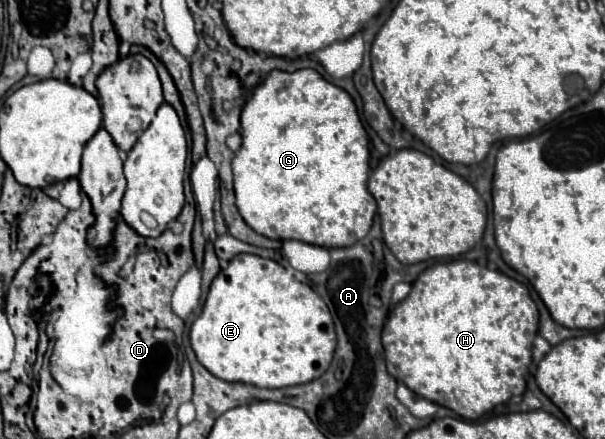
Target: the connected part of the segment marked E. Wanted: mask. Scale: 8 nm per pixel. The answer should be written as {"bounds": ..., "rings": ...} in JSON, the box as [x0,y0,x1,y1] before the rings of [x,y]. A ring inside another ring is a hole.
{"bounds":[190,253,336,389],"rings":[[[242,253],[236,255],[228,267],[222,269],[212,281],[202,313],[192,323],[190,345],[196,353],[196,359],[208,371],[214,371],[214,375],[220,379],[278,389],[308,383],[320,377],[332,361],[336,349],[336,333],[332,315],[314,289],[310,289],[306,283],[300,283],[276,261]]]}

